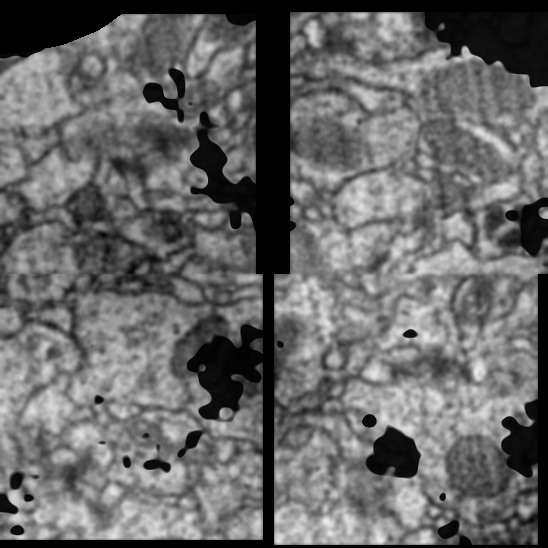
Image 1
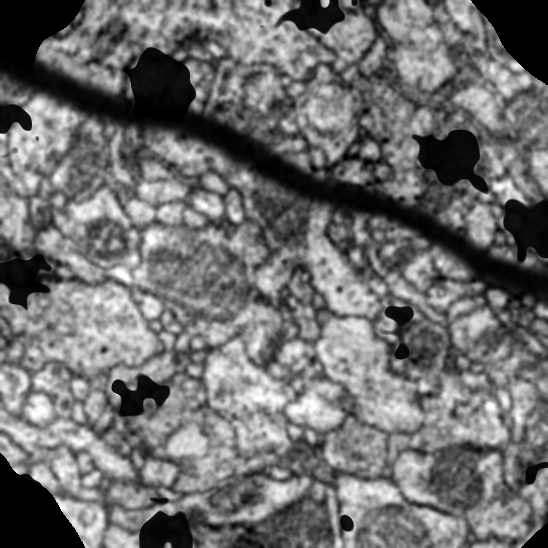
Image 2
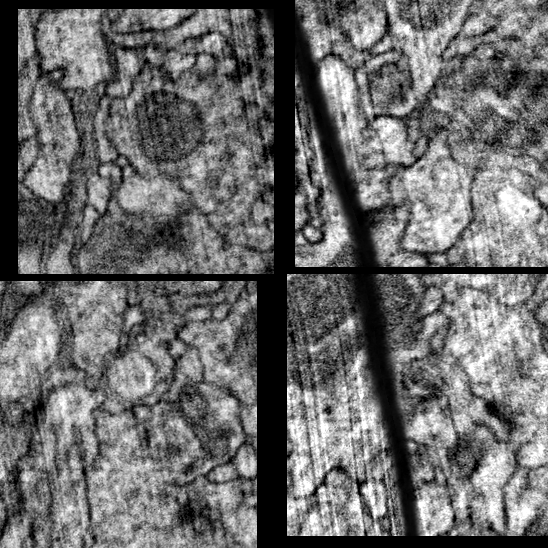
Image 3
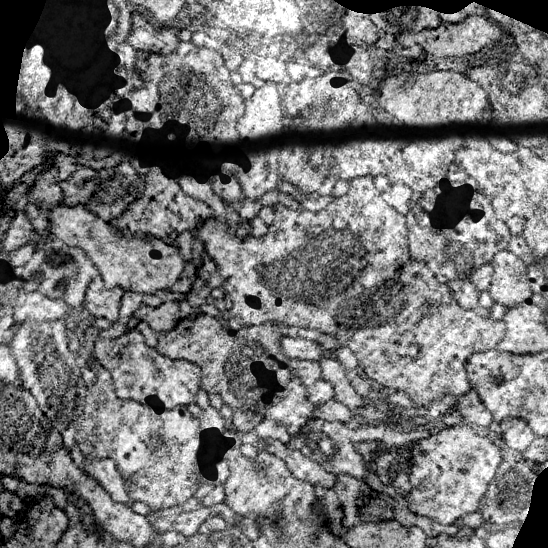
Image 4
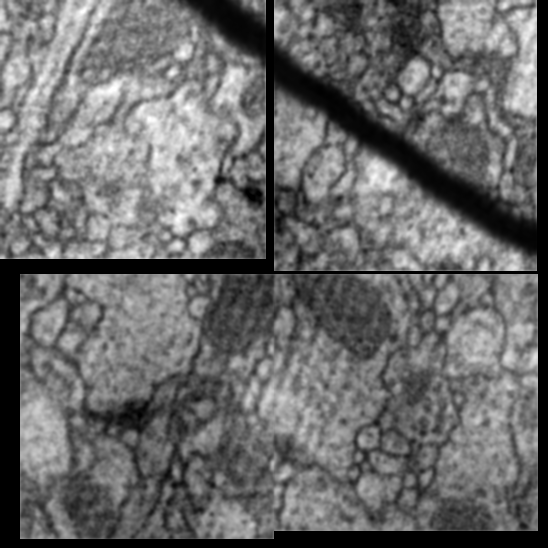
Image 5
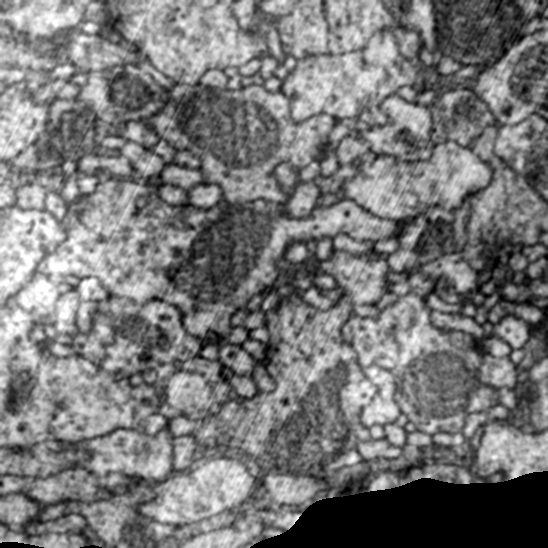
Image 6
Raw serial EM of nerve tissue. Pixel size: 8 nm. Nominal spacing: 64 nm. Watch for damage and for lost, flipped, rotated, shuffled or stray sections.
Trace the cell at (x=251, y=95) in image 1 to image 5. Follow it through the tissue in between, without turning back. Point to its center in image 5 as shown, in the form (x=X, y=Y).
(x=47, y=217)

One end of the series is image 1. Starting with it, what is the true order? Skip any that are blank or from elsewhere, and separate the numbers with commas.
1, 4, 3, 2, 6, 5

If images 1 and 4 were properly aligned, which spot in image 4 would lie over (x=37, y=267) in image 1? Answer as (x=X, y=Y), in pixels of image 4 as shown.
(x=449, y=480)

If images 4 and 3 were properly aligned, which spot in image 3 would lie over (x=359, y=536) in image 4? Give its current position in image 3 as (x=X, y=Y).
(x=501, y=449)

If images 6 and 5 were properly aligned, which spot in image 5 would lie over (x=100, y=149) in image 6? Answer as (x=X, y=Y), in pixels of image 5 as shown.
(x=258, y=432)

